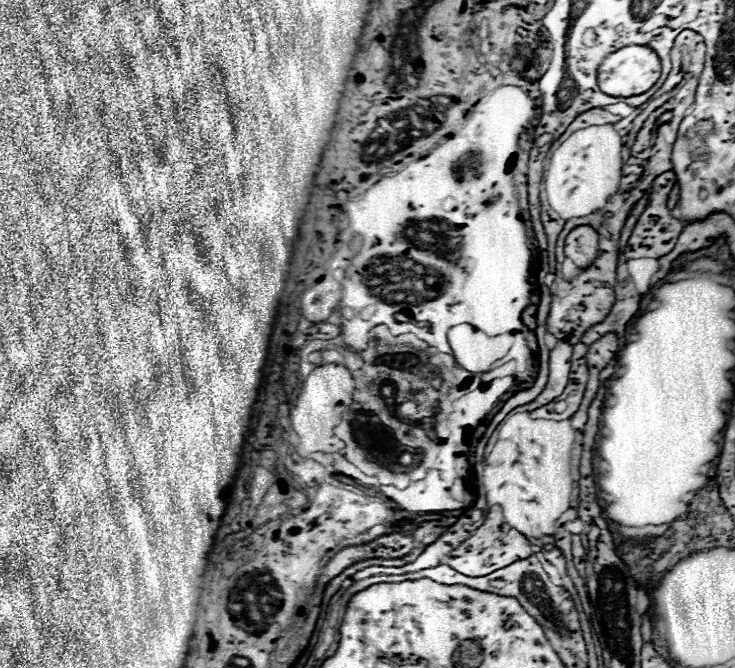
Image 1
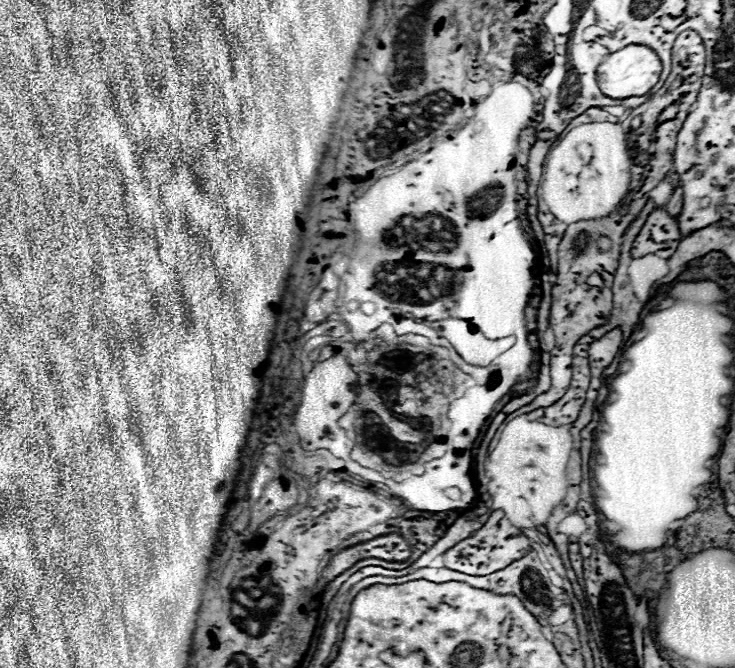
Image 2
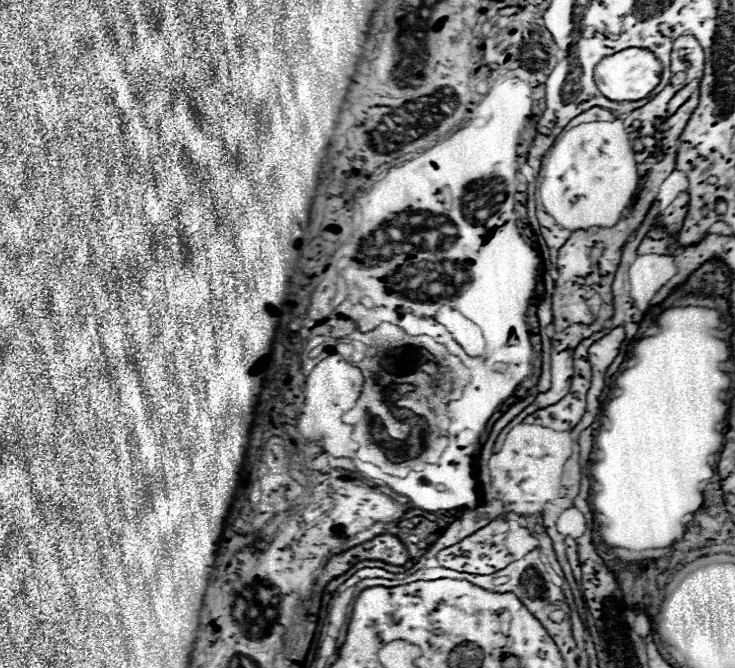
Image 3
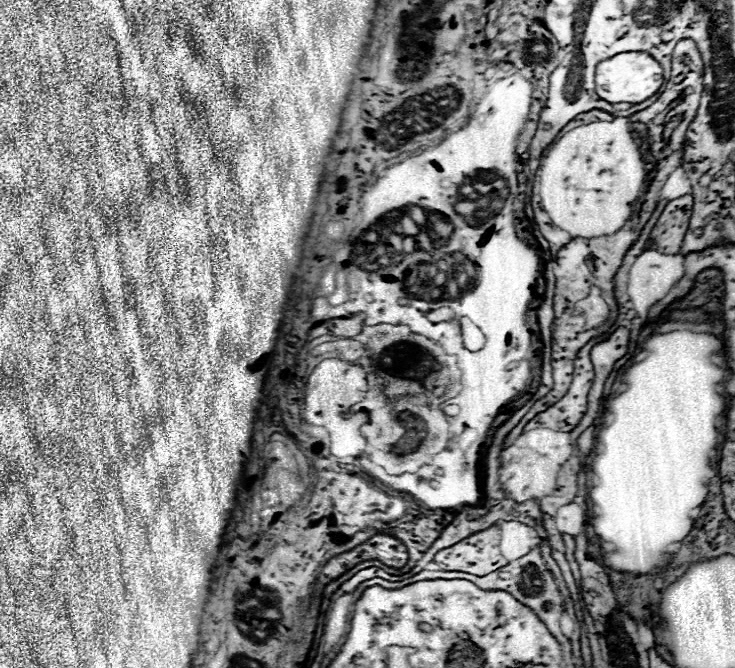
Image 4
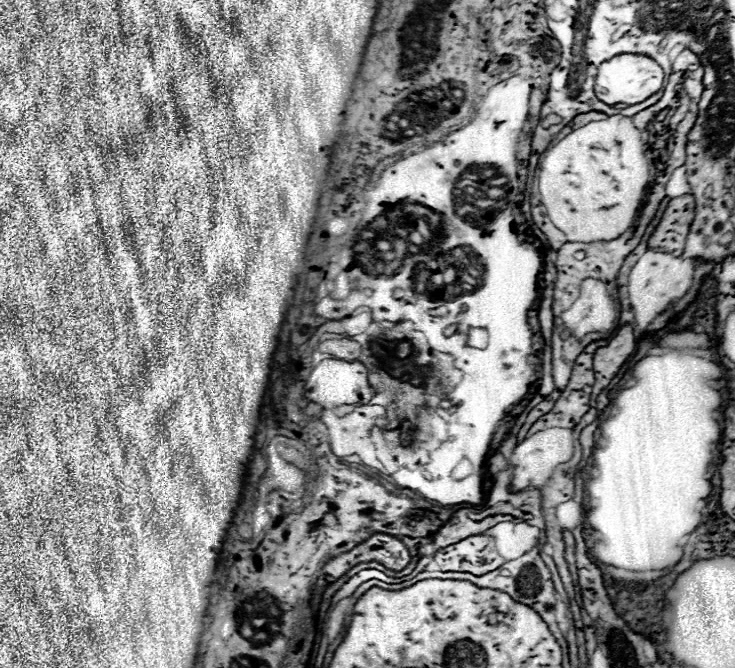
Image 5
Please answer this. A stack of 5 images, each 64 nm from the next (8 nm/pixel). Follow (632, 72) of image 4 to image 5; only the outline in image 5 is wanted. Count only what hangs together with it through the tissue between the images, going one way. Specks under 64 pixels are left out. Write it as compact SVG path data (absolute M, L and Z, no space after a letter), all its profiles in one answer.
M618 54L598 66L596 74L596 96L606 104L640 104L662 88L664 72L656 60L644 54Z

